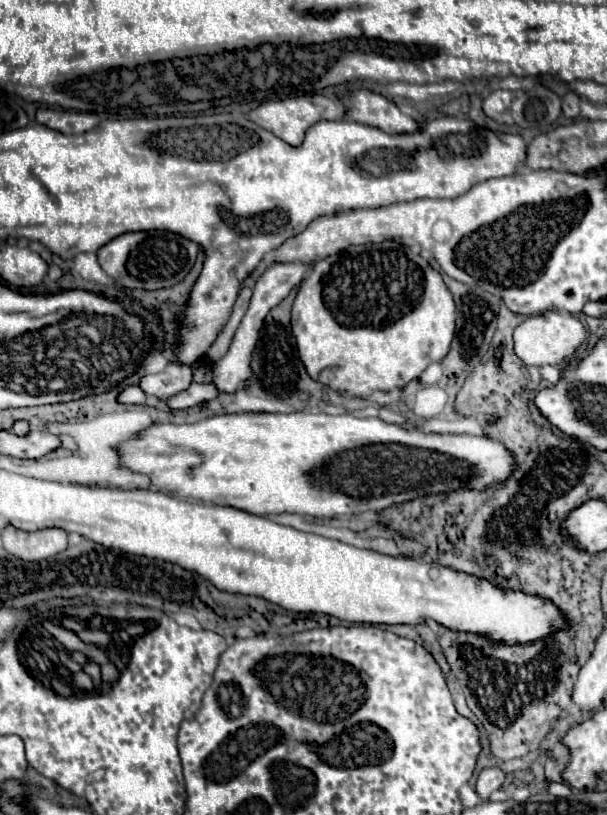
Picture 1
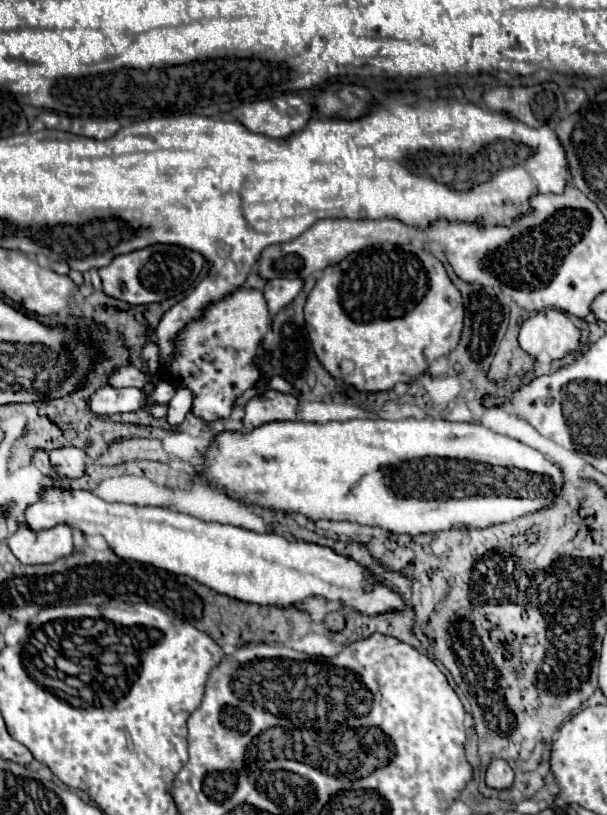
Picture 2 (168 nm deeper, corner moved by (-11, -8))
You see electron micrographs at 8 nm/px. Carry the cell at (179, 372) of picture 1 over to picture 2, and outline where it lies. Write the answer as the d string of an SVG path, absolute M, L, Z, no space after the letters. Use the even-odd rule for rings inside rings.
M120 366L120 368L114 368L110 372L108 386L114 386L114 388L124 388L124 386L142 388L146 380L148 380L148 374L132 368L132 366Z

